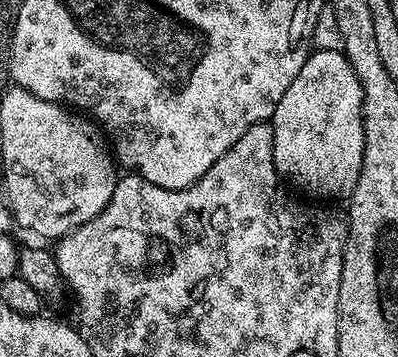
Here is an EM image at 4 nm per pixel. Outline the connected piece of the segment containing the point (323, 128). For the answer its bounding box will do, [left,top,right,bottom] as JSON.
[272,50,364,201]

